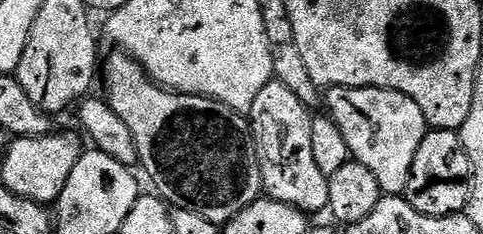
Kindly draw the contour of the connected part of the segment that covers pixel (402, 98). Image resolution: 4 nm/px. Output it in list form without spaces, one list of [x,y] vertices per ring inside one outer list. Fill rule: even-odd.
[[[330,87],[325,93],[326,112],[341,127],[341,135],[345,135],[345,143],[349,143],[352,158],[361,162],[373,175],[377,175],[377,183],[384,194],[406,194],[409,183],[409,171],[413,167],[413,155],[417,155],[417,147],[429,132],[425,115],[421,115],[421,107],[409,99],[409,95],[401,95],[392,89],[350,89],[349,87]]]

